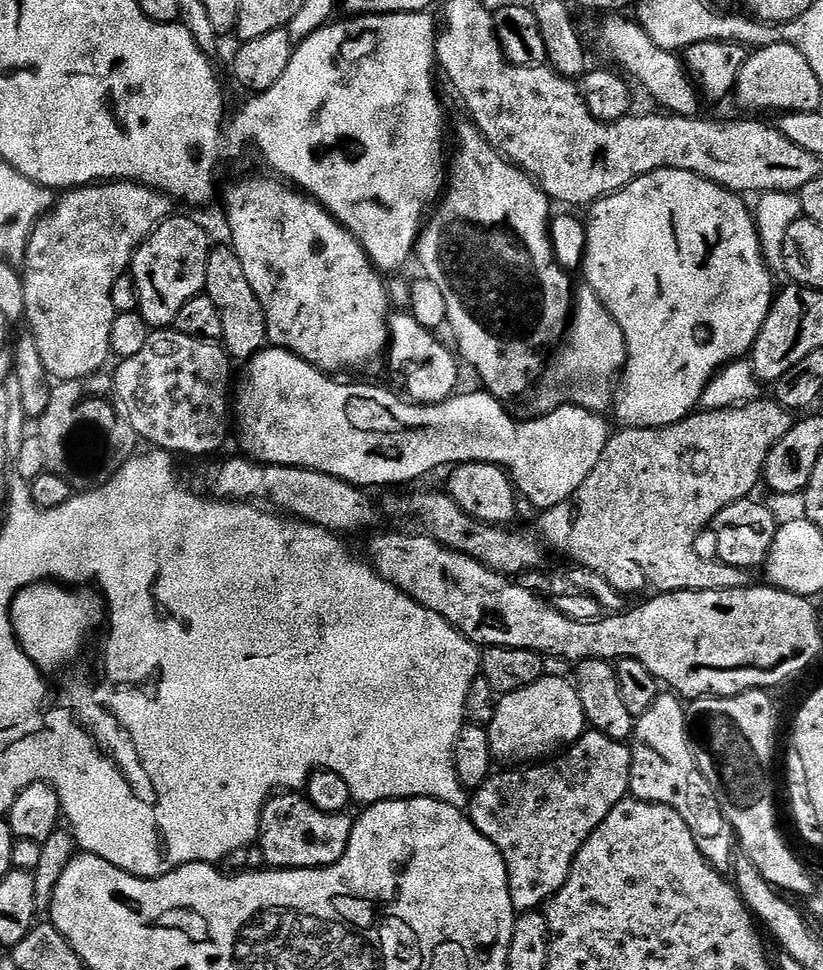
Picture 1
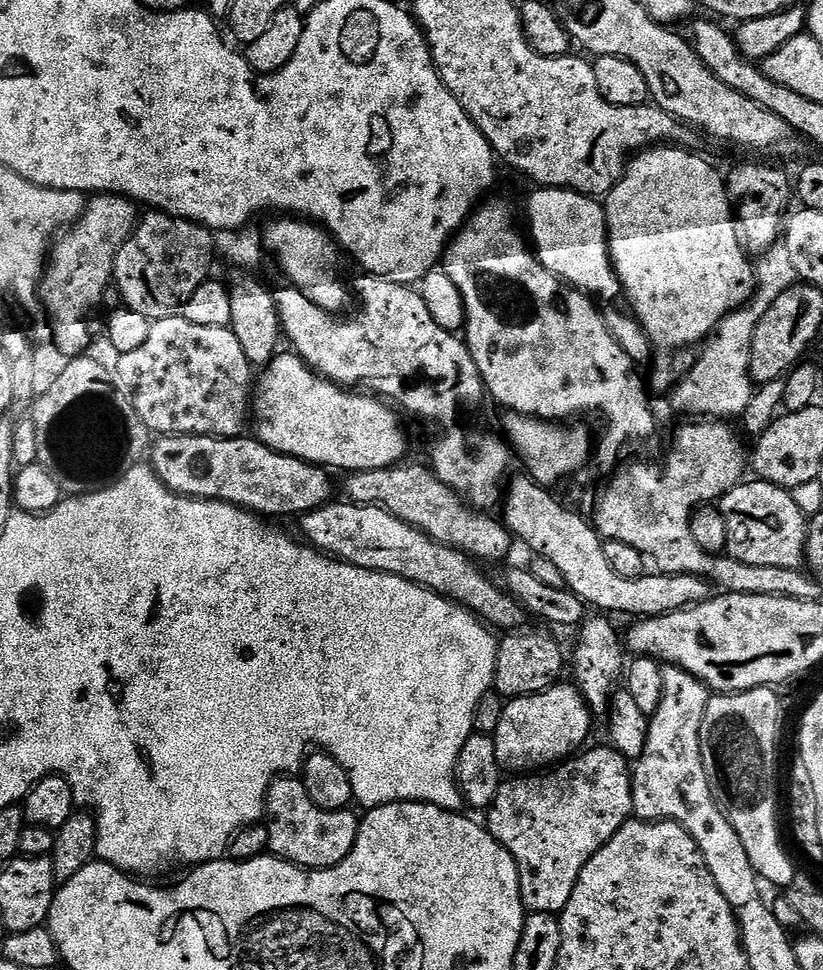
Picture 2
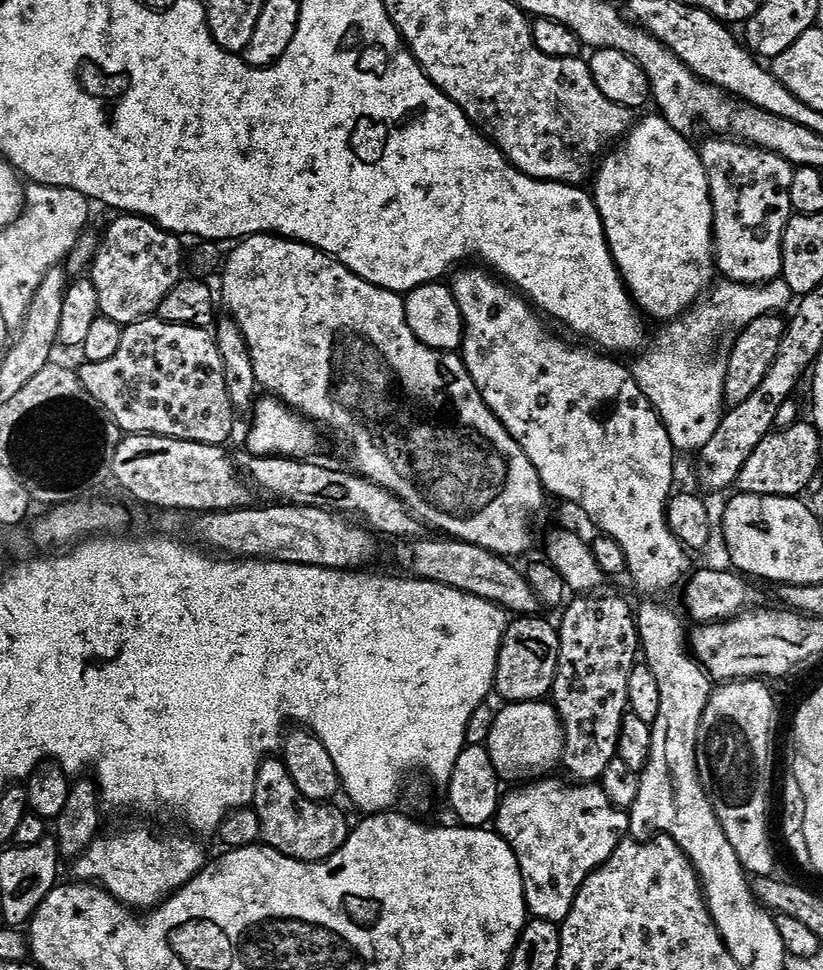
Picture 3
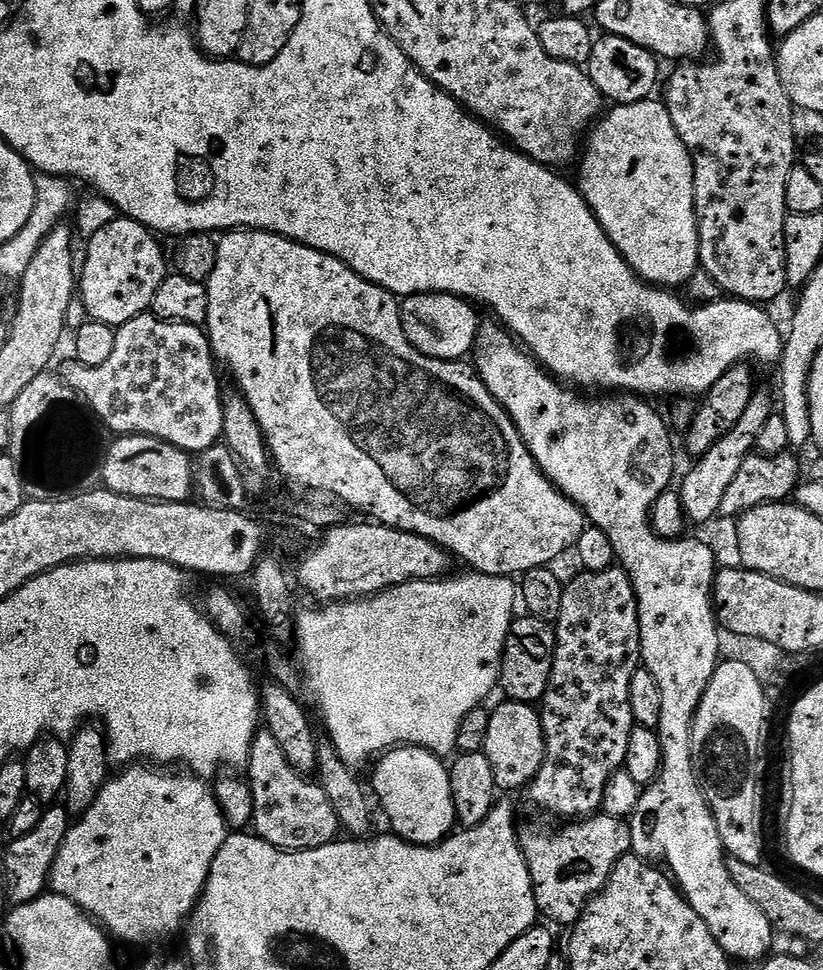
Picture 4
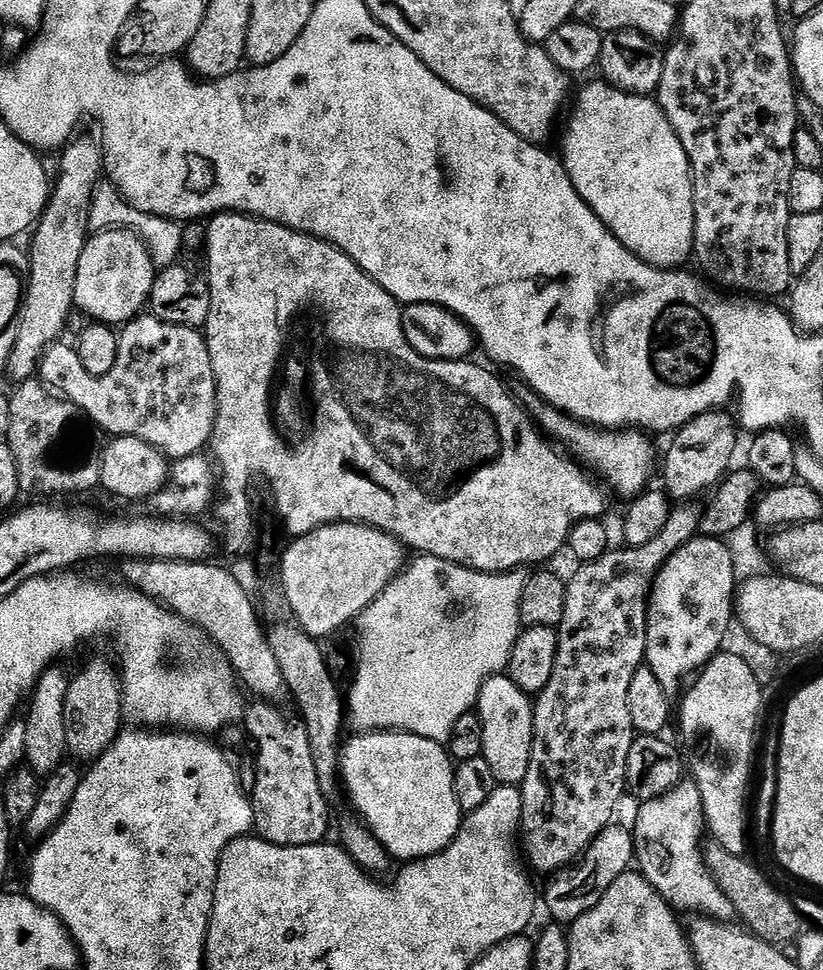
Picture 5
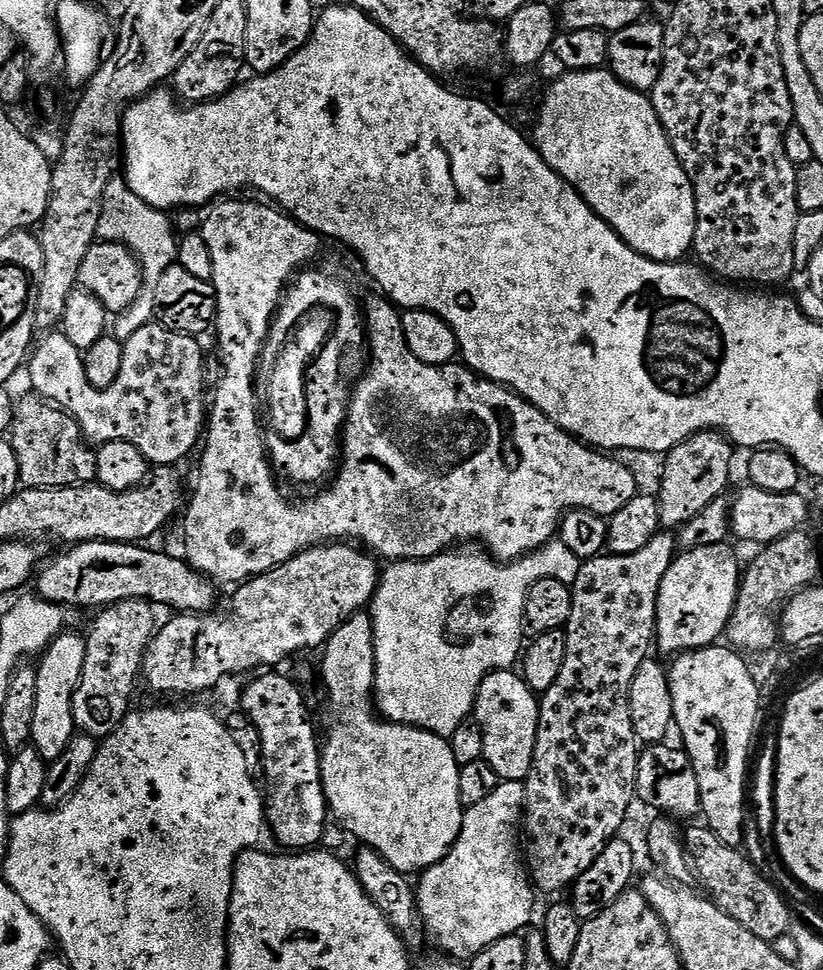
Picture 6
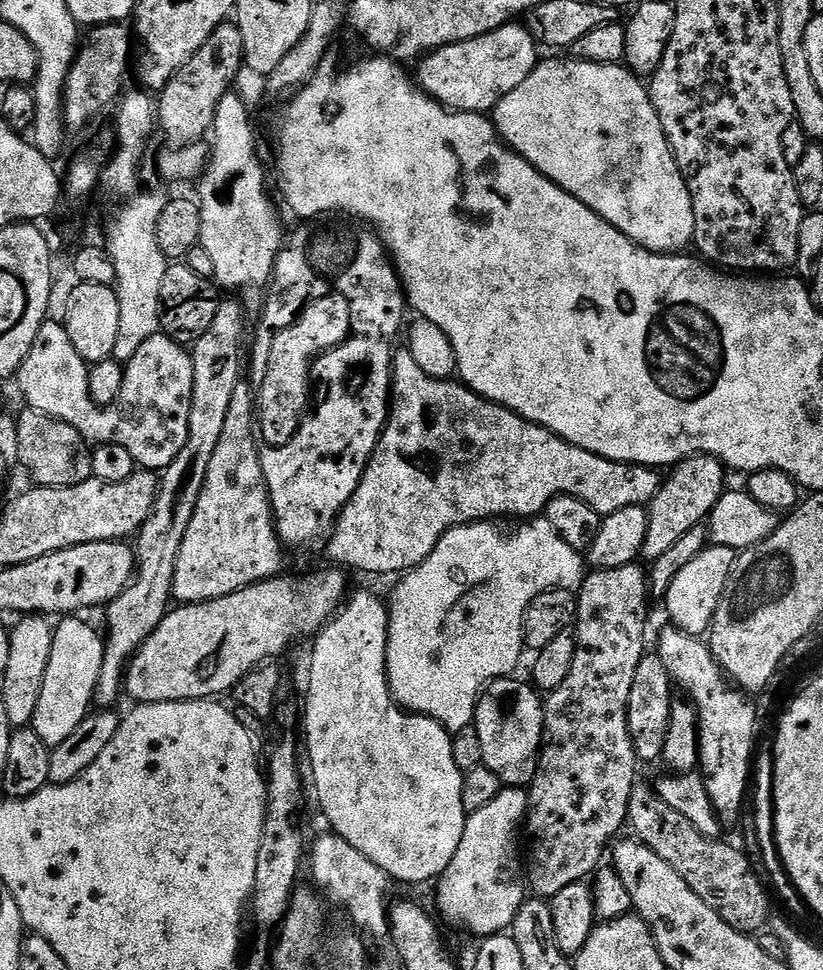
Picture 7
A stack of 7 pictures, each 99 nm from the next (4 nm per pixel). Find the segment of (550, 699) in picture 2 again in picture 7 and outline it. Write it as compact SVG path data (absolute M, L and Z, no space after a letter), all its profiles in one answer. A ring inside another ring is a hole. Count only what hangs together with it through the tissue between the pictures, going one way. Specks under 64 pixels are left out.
M516 679L492 681L476 701L474 731L480 743L480 759L504 786L520 786L531 777L544 733L541 693L531 683Z

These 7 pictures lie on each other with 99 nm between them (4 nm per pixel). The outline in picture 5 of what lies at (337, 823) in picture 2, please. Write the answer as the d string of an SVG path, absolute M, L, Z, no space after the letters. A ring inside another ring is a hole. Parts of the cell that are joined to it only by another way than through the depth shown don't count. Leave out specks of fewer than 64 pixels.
M252 703L247 705L242 724L248 727L256 743L254 763L257 786L250 795L255 835L266 842L287 848L325 843L330 802L322 794L318 770L314 770L314 758L310 754L310 738L303 723L295 719L287 720L276 709L279 707L275 703Z

